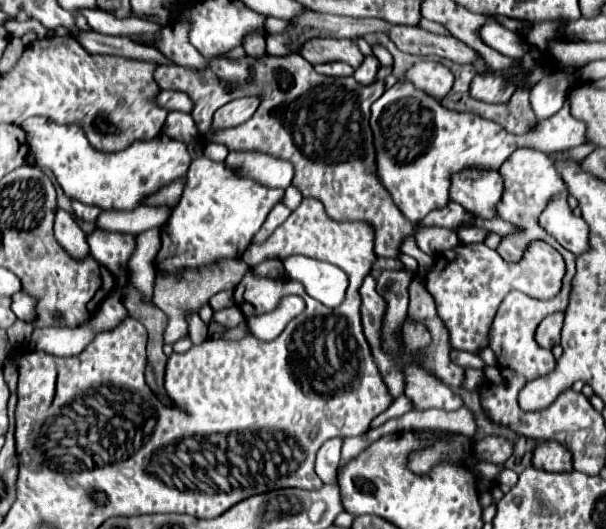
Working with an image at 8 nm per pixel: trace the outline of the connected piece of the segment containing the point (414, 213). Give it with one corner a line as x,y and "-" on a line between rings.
398,81
372,105
370,127
378,157
378,179
392,195
402,215
416,223
430,211
442,209
450,203
452,175
462,173
464,169
498,169
516,149
522,147
550,153
582,145
586,125
574,119
568,107
570,103
566,101
556,115
538,121
528,133
512,135
490,119
442,107
434,97
422,93
410,81

